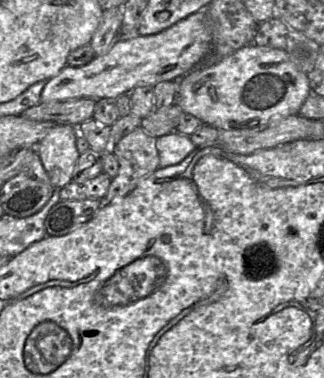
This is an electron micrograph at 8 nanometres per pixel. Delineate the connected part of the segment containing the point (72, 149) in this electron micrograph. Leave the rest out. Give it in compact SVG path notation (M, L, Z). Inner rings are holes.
M56 124L35 147L56 189L62 189L72 181L73 171L80 156L76 138L77 127Z

